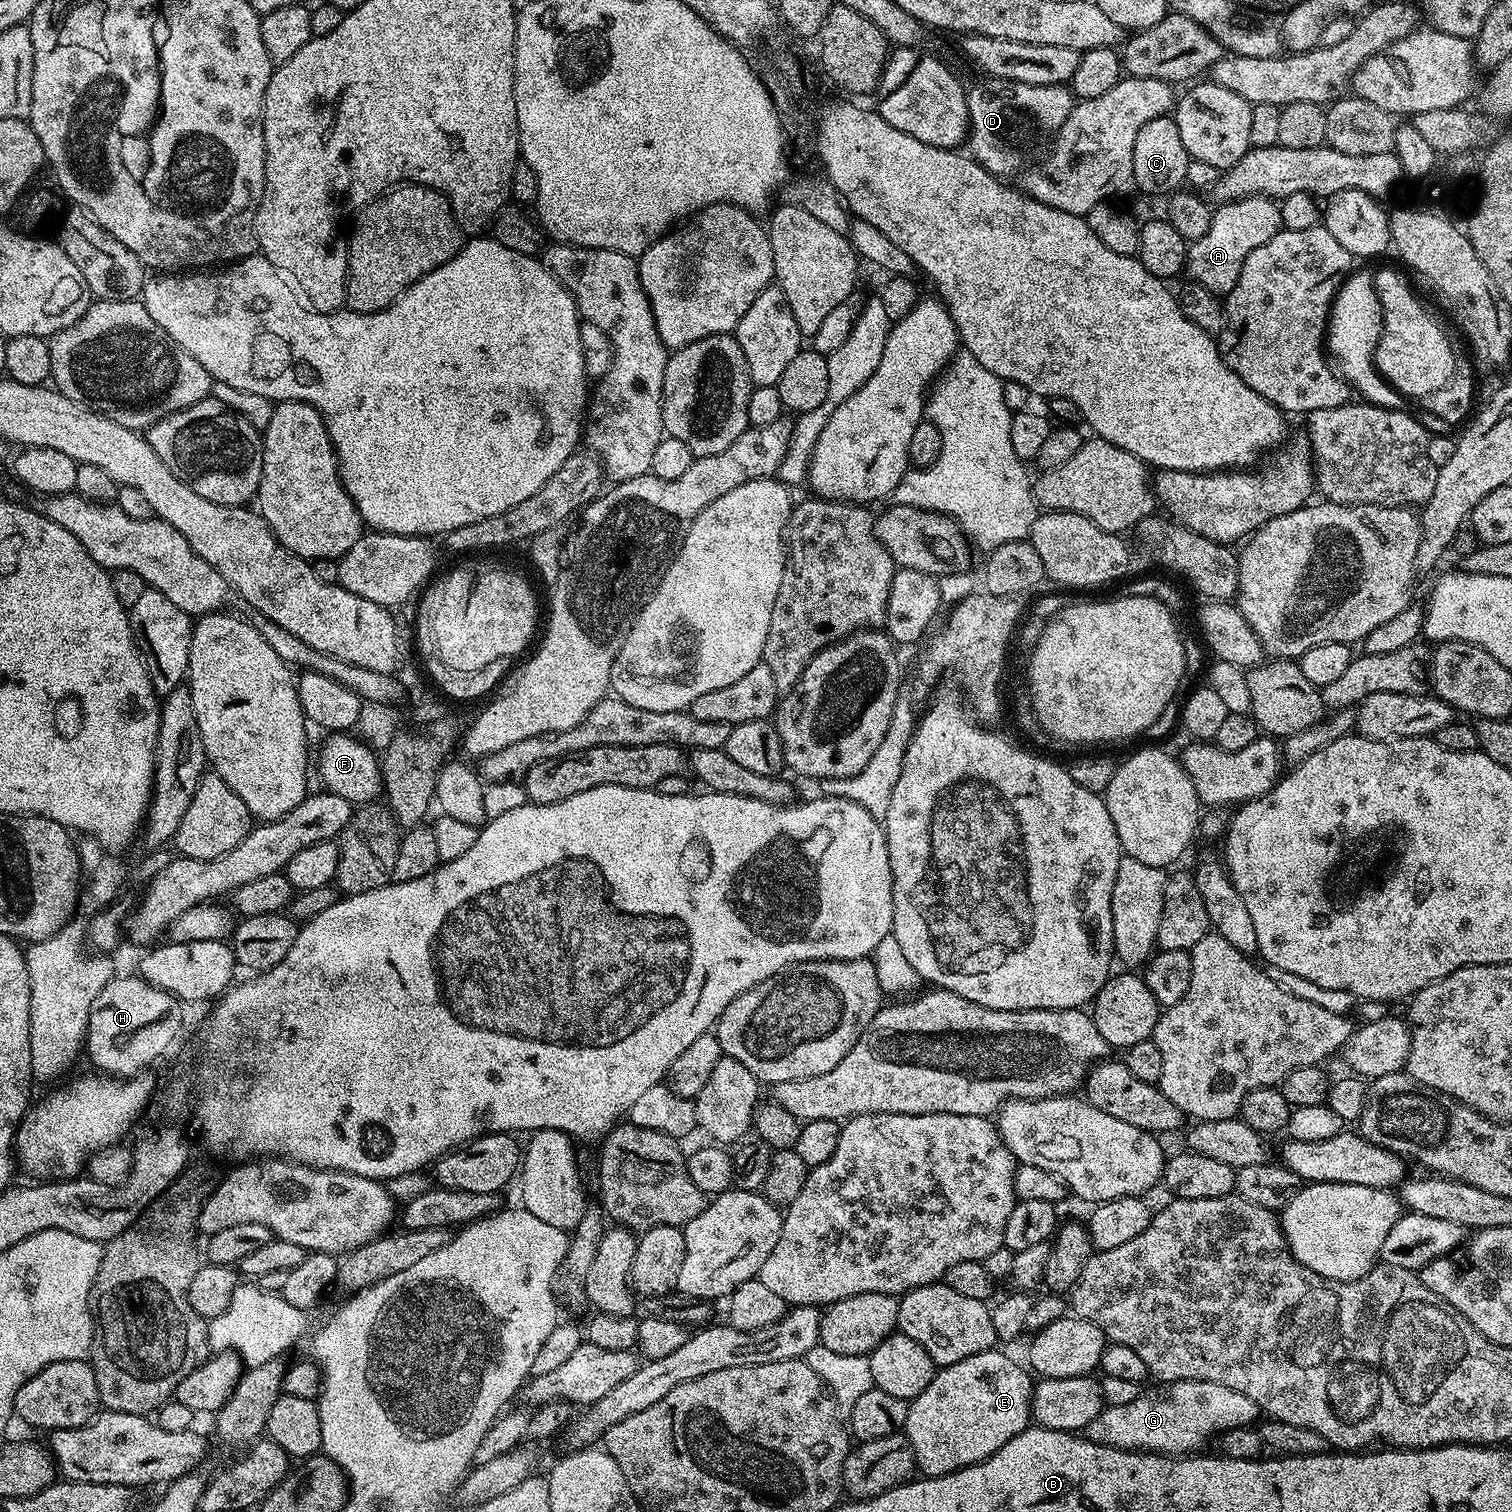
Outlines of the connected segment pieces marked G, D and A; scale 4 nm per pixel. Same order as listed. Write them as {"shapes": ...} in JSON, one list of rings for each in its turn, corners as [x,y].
{"shapes":[[[[1170,1380],[1155,1385],[1157,1388],[1141,1391],[1134,1402],[1123,1406],[1106,1406],[1090,1422],[1086,1429],[1089,1440],[1102,1446],[1114,1446],[1131,1452],[1159,1452],[1161,1456],[1183,1456],[1196,1454],[1212,1435],[1223,1434],[1232,1428],[1246,1428],[1257,1423],[1256,1416],[1261,1415],[1258,1405],[1250,1402],[1246,1394],[1230,1390],[1230,1386],[1218,1386],[1218,1382],[1198,1382],[1197,1380]]],[[[980,78],[968,93],[968,139],[972,159],[1001,178],[1023,173],[1040,151],[1060,131],[1074,107],[1074,96],[1065,85],[1030,86],[1026,82]]],[[[1247,196],[1221,203],[1219,207],[1212,213],[1210,230],[1188,245],[1186,276],[1191,283],[1206,286],[1206,290],[1224,298],[1234,290],[1238,274],[1242,274],[1242,266],[1251,252],[1282,230],[1282,217],[1279,203],[1270,196]]]]}

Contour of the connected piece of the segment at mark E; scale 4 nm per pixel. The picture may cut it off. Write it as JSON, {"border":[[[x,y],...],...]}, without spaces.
{"border":[[[996,1351],[943,1365],[930,1386],[910,1401],[902,1432],[910,1442],[917,1469],[924,1476],[945,1476],[982,1462],[1029,1428],[1033,1377],[1023,1363]]]}

